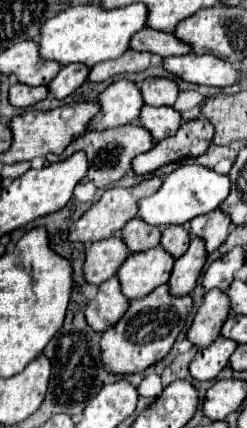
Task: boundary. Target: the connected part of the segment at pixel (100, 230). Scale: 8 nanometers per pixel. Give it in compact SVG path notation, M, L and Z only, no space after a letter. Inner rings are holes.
M150 177L150 179L144 179L142 183L134 185L134 187L112 187L108 189L70 229L70 239L72 241L82 241L82 243L88 243L88 241L100 241L100 239L108 239L112 235L116 235L130 219L136 217L138 213L138 201L142 197L148 197L152 193L158 191L158 187L162 185L162 177Z

